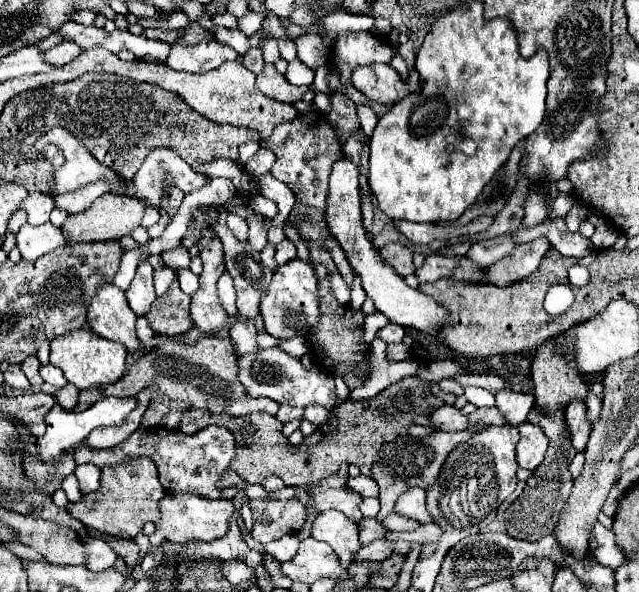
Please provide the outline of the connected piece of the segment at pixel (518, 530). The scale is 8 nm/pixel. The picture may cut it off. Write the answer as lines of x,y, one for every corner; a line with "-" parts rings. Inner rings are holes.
533,406
533,410
527,416
527,422
541,426
541,430
545,430
545,436
549,438
549,450
545,454
545,460
539,464
539,468
533,472
533,476
527,480
521,496
505,510
505,522
507,522
507,532
519,540
529,540
529,542
537,542
539,538
553,534
553,526
559,518
559,510
565,506
569,492
571,492
571,484
573,484
573,476
569,472
569,464
575,458
577,450
571,444
571,436
567,430
567,422
565,422
565,408
555,410
553,414
537,410
537,406

